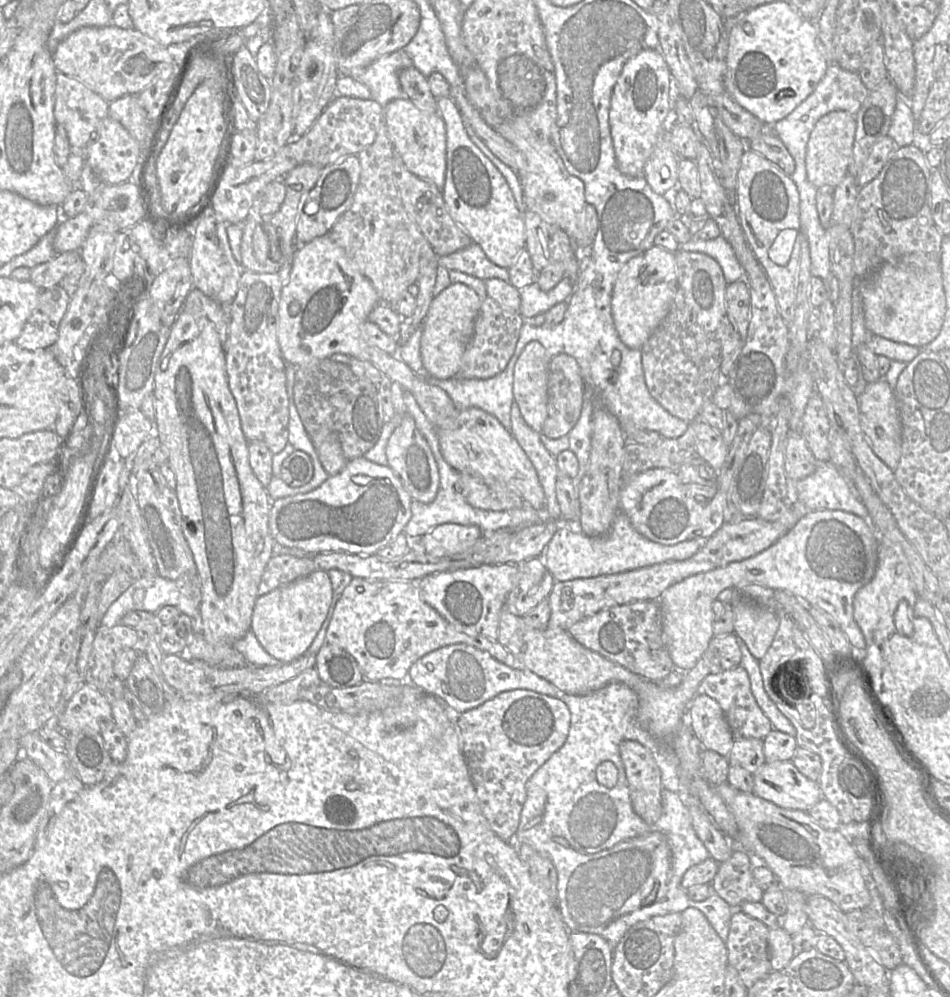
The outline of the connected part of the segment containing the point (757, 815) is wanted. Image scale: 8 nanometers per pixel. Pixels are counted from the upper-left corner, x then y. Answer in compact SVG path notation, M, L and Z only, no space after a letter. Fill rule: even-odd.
M724 782L713 790L733 813L737 826L736 844L756 860L765 863L783 890L787 910L782 928L791 936L809 925L806 899L822 896L843 913L863 910L871 903L864 862L852 844L838 830L825 830L815 823L808 812L776 806L754 793L734 789Z

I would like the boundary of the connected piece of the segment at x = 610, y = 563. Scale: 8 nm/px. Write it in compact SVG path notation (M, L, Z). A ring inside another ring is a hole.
M618 511L611 530L606 535L597 537L589 537L580 532L579 520L577 523L562 520L562 526L545 548L545 566L556 581L567 581L617 574L668 561L682 561L692 557L700 549L697 540L674 545L649 540L635 530L624 512Z

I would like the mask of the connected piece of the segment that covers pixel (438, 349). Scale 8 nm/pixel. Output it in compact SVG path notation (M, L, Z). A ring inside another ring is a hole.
M451 283L434 297L423 321L420 354L429 375L438 379L455 377L463 353L474 334L474 326L481 308L477 293L463 283Z

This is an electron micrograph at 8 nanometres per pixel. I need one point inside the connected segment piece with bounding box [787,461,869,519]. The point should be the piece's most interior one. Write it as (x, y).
(825, 489)

